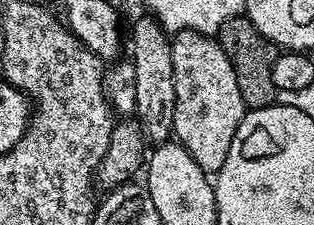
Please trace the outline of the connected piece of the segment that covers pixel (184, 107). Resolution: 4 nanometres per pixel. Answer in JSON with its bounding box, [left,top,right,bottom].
[171,29,247,175]

